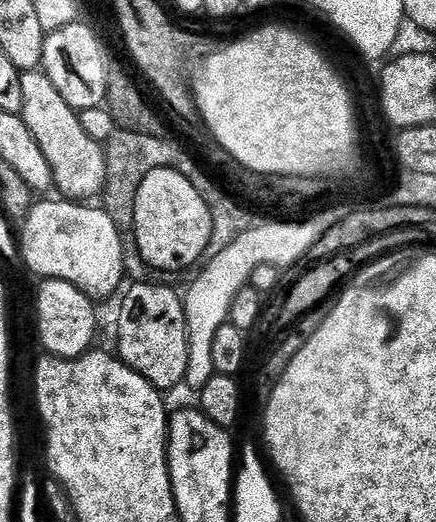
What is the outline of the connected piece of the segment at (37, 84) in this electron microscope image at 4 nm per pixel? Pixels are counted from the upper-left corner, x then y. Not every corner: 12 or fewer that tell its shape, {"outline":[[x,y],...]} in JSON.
{"outline":[[24,71],[20,117],[64,198],[86,200],[104,146],[46,73]]}

